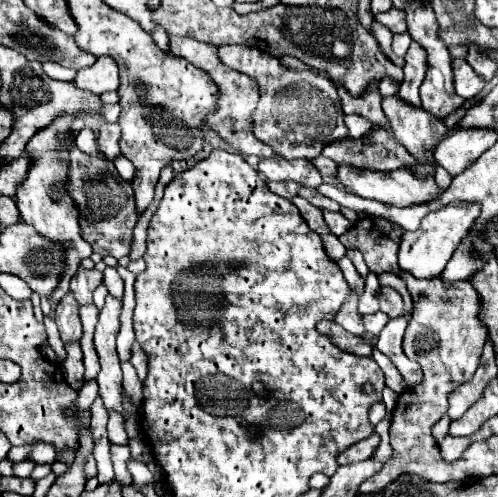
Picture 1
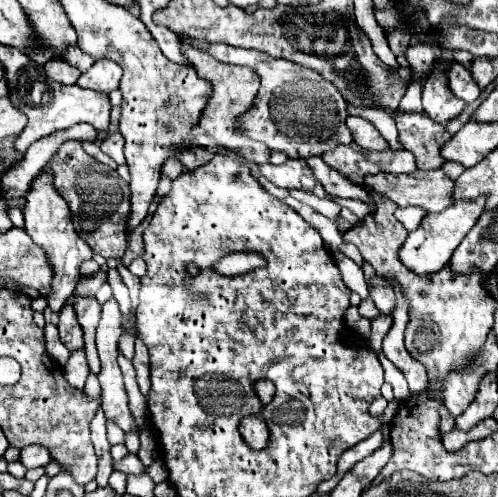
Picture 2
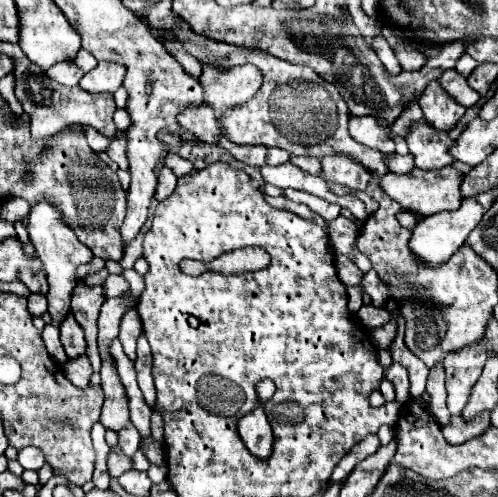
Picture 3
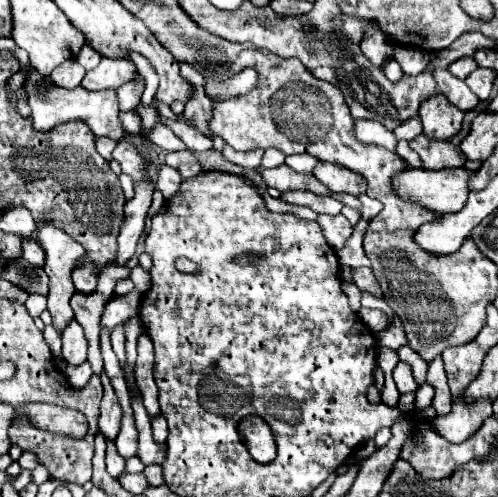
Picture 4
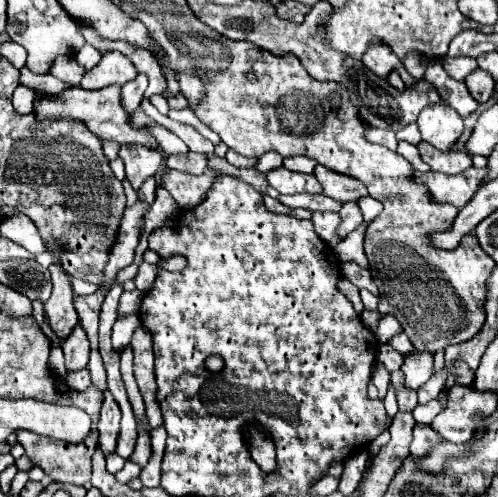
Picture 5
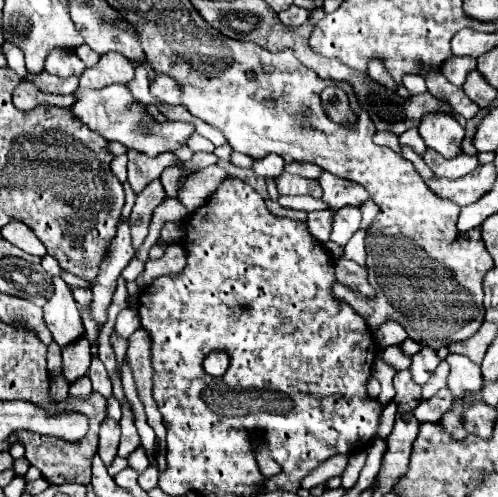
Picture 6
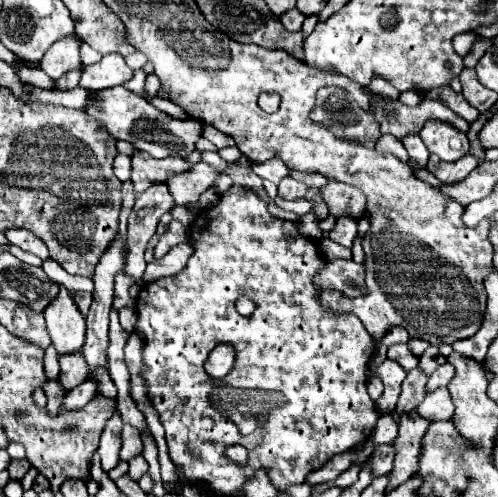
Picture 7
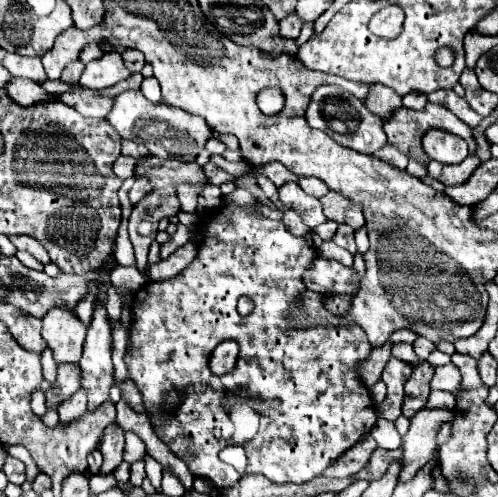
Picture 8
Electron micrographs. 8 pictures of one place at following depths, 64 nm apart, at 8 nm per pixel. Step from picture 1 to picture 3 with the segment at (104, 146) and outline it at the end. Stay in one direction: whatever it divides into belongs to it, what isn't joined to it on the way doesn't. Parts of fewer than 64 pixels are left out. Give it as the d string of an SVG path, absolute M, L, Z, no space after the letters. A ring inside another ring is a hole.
M116 134L114 138L110 138L110 146L106 150L106 154L124 170L128 170L128 160L126 160L126 138L122 138L120 134Z

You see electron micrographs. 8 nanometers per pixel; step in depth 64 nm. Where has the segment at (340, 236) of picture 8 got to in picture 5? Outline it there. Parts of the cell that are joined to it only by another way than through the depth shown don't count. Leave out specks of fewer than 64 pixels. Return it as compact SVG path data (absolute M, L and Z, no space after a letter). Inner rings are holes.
M346 202L338 214L342 218L342 226L340 226L342 238L346 238L352 230L356 230L362 224L362 214L360 214L360 208L356 202Z

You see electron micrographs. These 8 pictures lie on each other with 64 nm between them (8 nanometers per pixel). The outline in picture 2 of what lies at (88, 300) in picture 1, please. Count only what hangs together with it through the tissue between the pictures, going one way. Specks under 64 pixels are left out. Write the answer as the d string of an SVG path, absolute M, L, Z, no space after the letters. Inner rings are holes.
M88 274L88 276L80 276L78 284L76 284L76 292L86 296L86 294L94 294L102 284L106 282L106 274Z

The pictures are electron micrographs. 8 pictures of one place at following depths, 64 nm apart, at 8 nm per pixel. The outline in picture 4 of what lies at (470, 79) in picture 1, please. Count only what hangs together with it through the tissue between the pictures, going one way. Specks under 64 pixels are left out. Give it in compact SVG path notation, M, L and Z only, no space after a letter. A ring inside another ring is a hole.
M436 70L436 84L438 92L442 92L454 106L458 106L464 112L476 108L476 104L480 102L476 94L464 84L464 80L456 78L450 70Z

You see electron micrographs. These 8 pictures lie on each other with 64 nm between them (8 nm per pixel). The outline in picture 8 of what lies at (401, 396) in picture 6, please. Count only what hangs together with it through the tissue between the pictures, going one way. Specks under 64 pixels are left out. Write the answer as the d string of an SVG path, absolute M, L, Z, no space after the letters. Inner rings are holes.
M426 362L418 364L412 372L412 376L406 380L404 386L404 404L402 404L402 416L410 416L424 408L428 394L430 394L430 378L434 374L434 368L430 368Z

